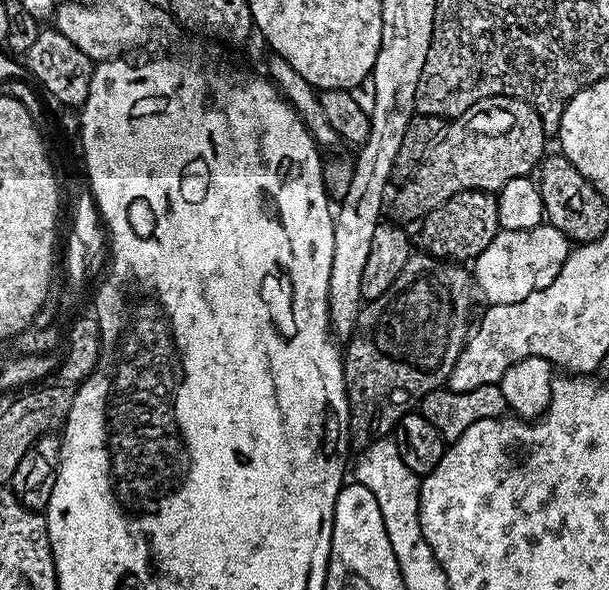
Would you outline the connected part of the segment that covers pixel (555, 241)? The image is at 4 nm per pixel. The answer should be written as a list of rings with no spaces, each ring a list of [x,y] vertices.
[[[551,222],[530,230],[501,230],[474,261],[474,288],[484,295],[484,304],[522,302],[531,292],[542,290],[558,278],[568,258],[570,241]]]

